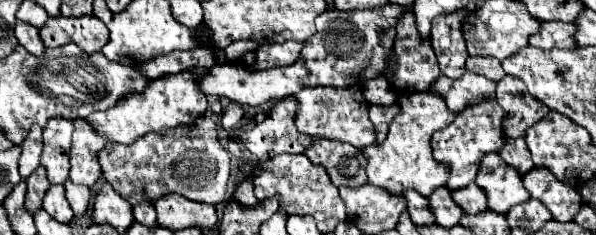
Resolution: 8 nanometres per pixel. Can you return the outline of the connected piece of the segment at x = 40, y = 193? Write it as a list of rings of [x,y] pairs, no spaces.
[[[40,166],[38,170],[34,170],[34,174],[26,180],[28,190],[26,190],[26,210],[30,214],[34,214],[36,210],[42,208],[42,198],[46,194],[46,190],[50,188],[48,180],[46,180],[46,170]]]

